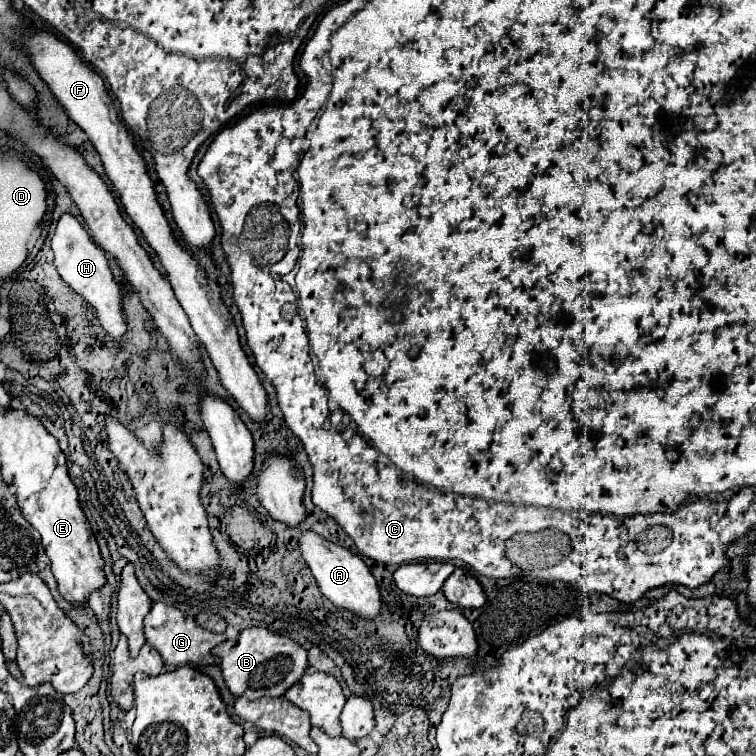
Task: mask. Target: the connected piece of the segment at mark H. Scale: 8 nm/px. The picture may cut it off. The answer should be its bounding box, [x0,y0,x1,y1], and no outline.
[51,213,127,339]

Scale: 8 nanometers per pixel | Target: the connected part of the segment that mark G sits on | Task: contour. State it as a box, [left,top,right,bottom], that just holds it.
[145,601,225,667]

